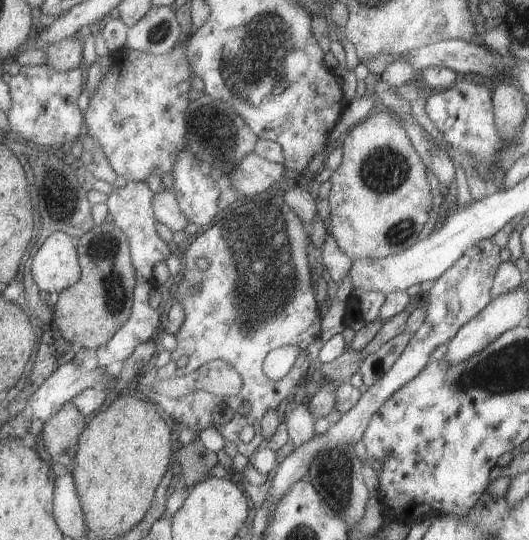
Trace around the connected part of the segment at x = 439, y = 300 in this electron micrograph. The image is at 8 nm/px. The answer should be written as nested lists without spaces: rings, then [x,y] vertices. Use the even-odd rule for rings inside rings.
[[[484,238],[474,245],[467,247],[464,253],[448,268],[442,272],[434,285],[423,294],[422,302],[425,305],[425,318],[422,325],[413,333],[408,345],[400,353],[398,359],[390,366],[390,369],[370,387],[364,388],[354,407],[347,411],[337,423],[330,423],[329,428],[321,435],[312,436],[302,446],[293,451],[278,464],[266,499],[269,500],[269,512],[267,519],[271,518],[271,511],[280,499],[280,496],[295,482],[306,478],[307,469],[311,459],[319,449],[332,447],[336,444],[347,443],[353,445],[361,439],[372,414],[392,395],[401,388],[409,379],[412,379],[426,365],[431,357],[431,352],[438,345],[447,343],[456,335],[456,332],[469,319],[472,319],[491,300],[490,286],[492,285],[496,268],[500,265],[498,252],[500,248]],[[269,495],[271,498],[269,498]]]

